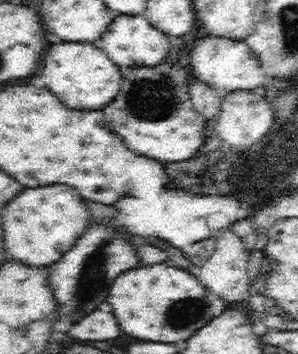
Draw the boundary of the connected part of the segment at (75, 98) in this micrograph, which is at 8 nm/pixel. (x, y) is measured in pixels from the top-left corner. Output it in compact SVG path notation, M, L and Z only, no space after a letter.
M87 40L51 44L43 58L41 78L71 108L105 108L119 92L123 77L120 66L107 53Z

